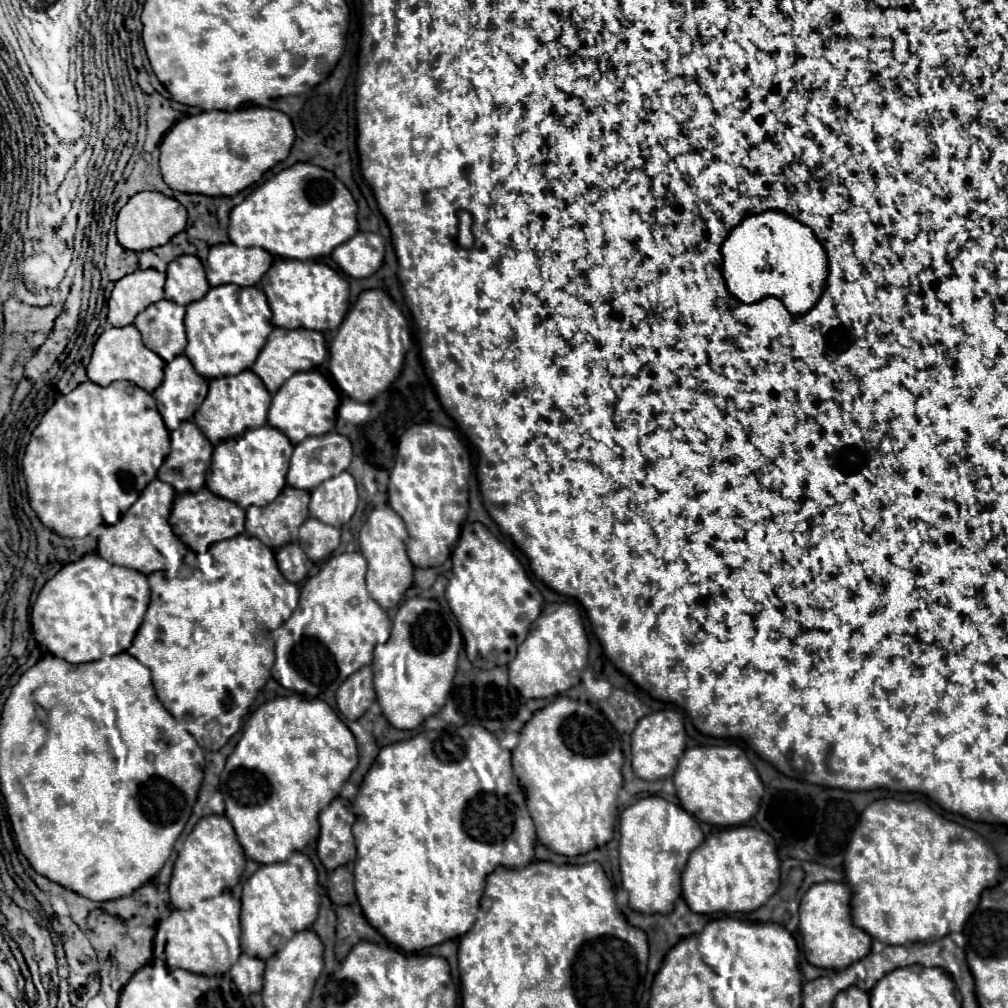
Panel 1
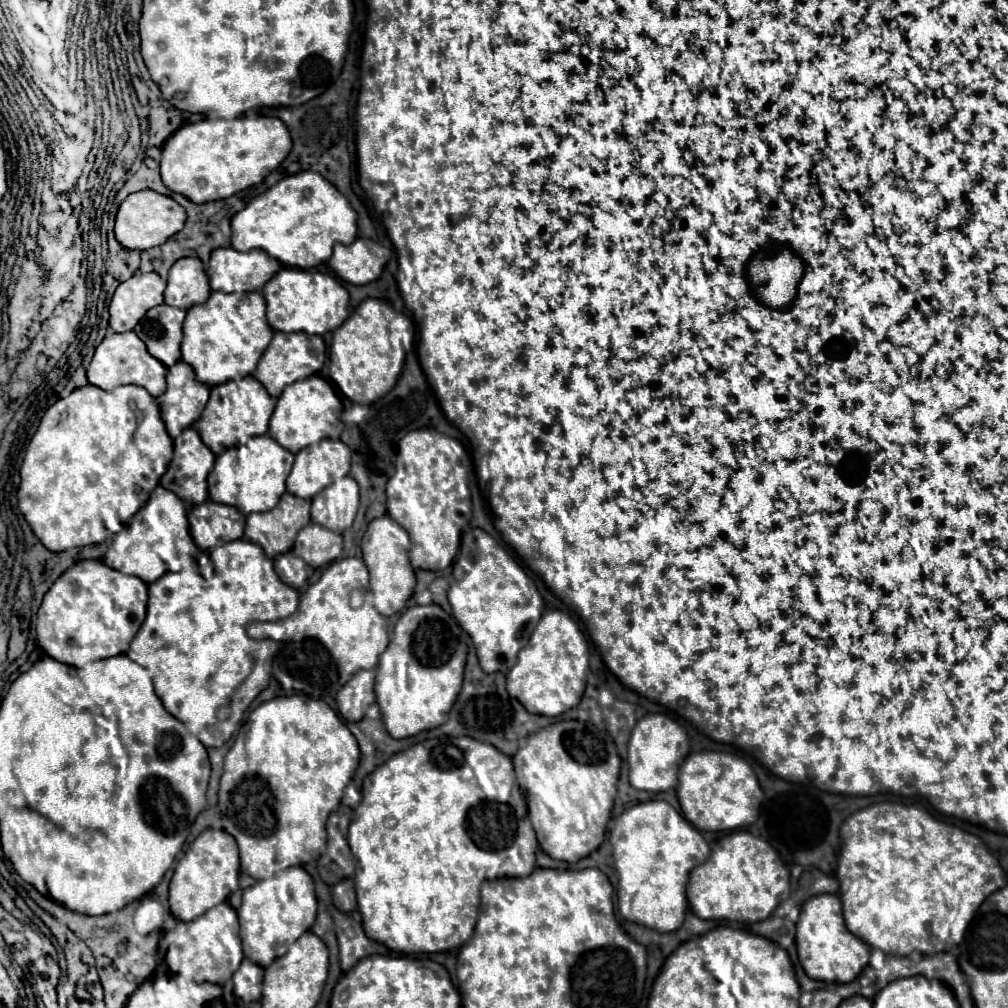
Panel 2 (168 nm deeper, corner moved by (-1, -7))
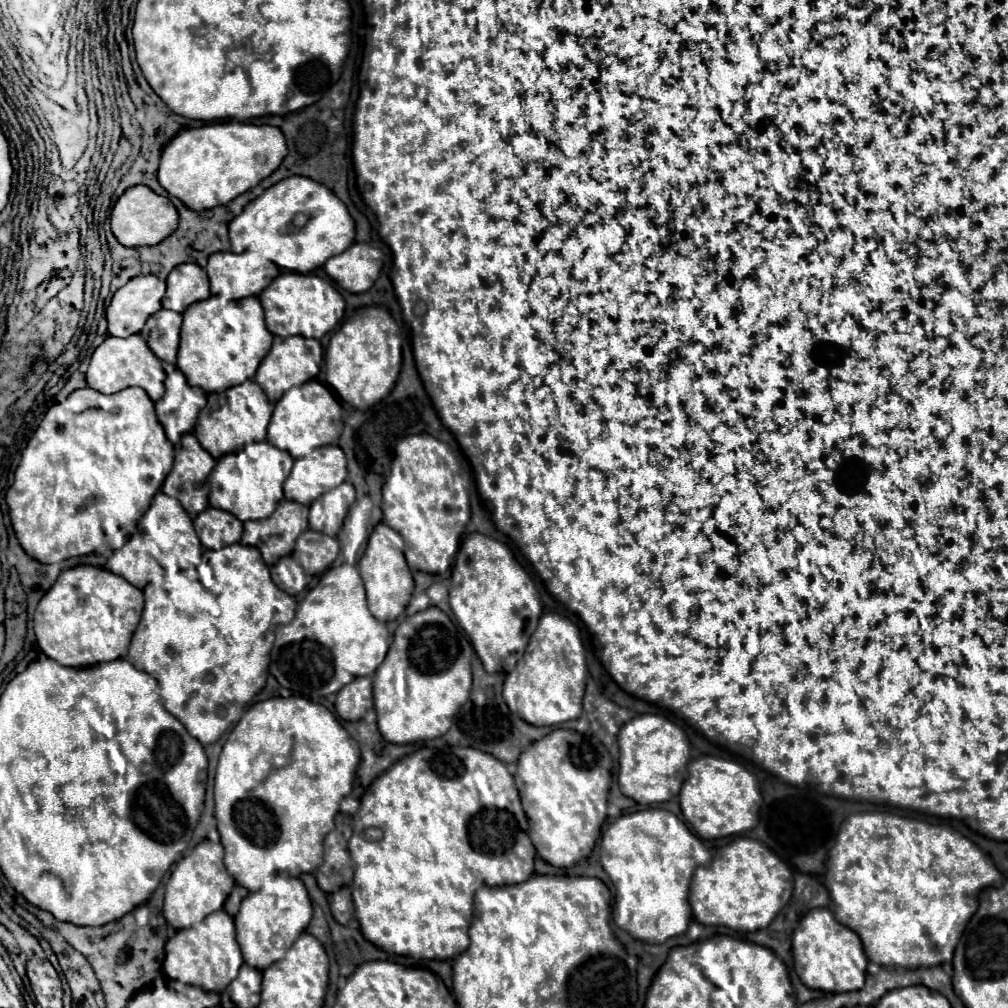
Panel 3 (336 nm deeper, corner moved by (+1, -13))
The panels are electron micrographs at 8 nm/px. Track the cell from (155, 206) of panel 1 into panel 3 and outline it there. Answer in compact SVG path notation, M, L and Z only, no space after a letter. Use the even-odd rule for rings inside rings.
M143 184L127 188L111 210L111 230L123 246L141 248L159 244L161 240L165 240L165 236L173 234L175 228L177 228L177 210L171 204L171 200L155 194L149 186Z

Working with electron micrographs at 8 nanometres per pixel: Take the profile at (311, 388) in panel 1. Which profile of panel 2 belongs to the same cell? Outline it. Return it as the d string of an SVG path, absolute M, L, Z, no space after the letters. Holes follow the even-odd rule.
M317 374L293 382L283 390L283 394L277 400L275 412L269 420L269 436L275 438L283 448L291 450L297 454L299 450L323 440L323 438L339 438L343 432L343 422L341 422L341 410L343 404L335 396L333 388L329 382Z

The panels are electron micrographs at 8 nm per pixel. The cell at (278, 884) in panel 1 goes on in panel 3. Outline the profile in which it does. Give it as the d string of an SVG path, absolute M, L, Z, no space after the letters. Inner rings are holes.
M275 876L271 880L265 880L265 884L257 892L251 892L243 898L241 910L235 916L237 942L241 946L245 964L257 970L265 970L269 964L281 960L293 940L297 940L301 932L305 932L307 924L311 922L311 916L311 900L299 878ZM275 938L279 942L275 942Z

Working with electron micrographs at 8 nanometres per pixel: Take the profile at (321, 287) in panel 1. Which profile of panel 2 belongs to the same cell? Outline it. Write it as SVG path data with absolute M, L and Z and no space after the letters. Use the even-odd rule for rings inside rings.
M283 268L263 288L267 300L267 320L273 330L279 332L305 332L325 334L337 330L349 316L349 292L337 282L337 278L301 268Z

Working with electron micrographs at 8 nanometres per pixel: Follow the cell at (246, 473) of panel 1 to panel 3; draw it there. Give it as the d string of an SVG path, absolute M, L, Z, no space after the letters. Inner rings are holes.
M251 442L241 452L217 460L217 466L209 476L209 504L231 512L241 522L261 520L269 516L283 498L283 482L289 476L291 466L293 458L287 452L281 452L269 442Z

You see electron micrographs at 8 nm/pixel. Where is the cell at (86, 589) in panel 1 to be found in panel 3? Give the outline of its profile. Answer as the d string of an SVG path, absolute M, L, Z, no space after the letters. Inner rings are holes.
M105 565L69 568L37 604L33 616L37 644L55 662L75 668L125 658L143 607L143 588L135 588Z

